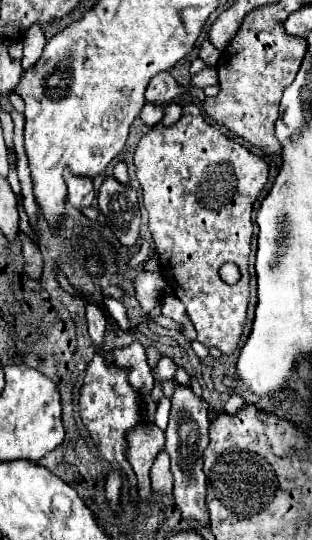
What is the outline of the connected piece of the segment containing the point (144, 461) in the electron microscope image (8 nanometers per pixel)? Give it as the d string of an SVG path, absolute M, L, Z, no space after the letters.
M152 423L138 425L128 433L128 461L138 477L138 495L142 501L150 501L154 495L148 471L162 447L164 431Z

